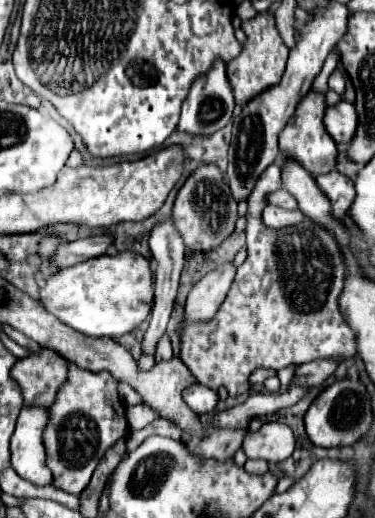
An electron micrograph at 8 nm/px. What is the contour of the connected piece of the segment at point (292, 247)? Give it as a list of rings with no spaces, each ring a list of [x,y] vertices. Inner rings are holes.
[[[271,164],[255,182],[255,190],[249,194],[249,212],[247,212],[247,260],[239,266],[237,276],[231,284],[231,290],[209,322],[187,322],[183,318],[179,328],[179,358],[199,384],[217,390],[225,386],[229,396],[239,396],[249,392],[249,376],[257,368],[281,370],[289,364],[305,364],[317,358],[353,358],[355,356],[355,334],[339,314],[337,296],[343,288],[345,264],[333,236],[321,226],[303,220],[297,226],[271,230],[263,226],[261,212],[265,196],[281,188],[279,164]]]

